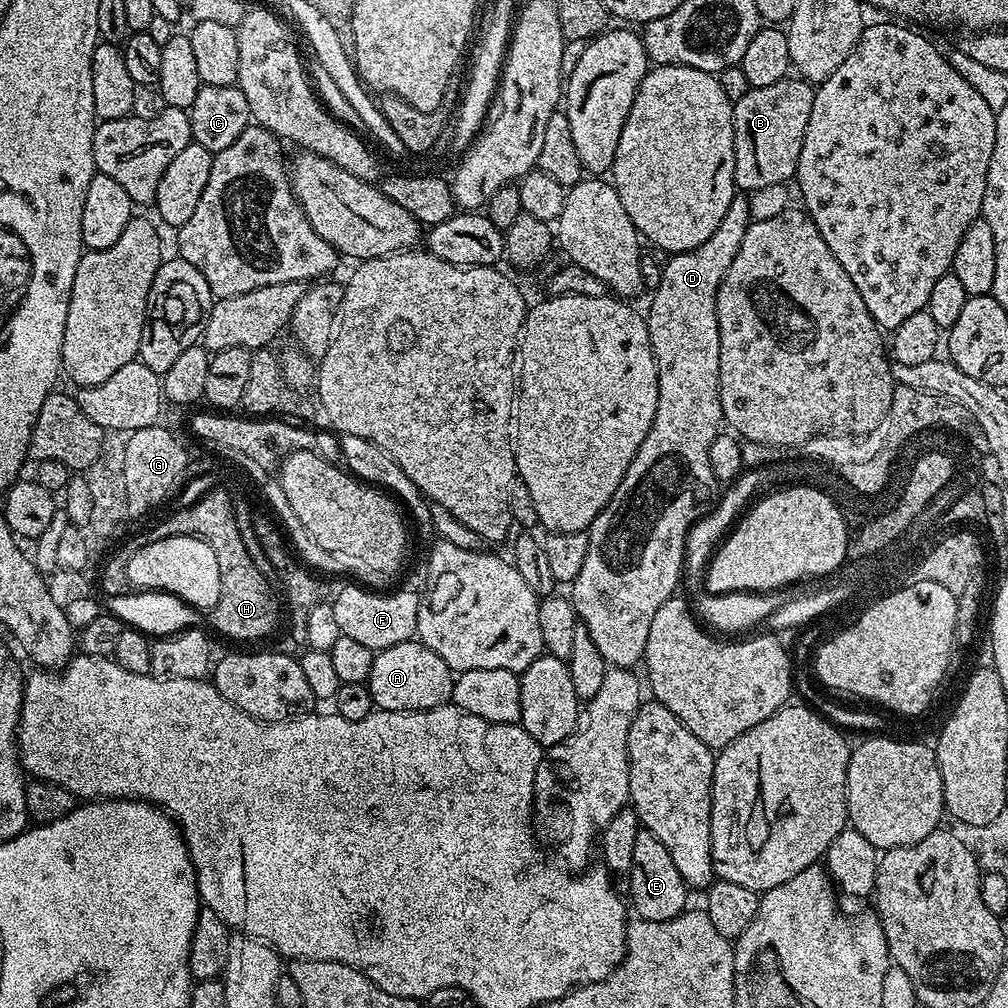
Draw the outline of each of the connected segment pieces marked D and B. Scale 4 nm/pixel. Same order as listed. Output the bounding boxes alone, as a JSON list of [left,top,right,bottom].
[[570,194,752,670],[732,78,816,194]]

